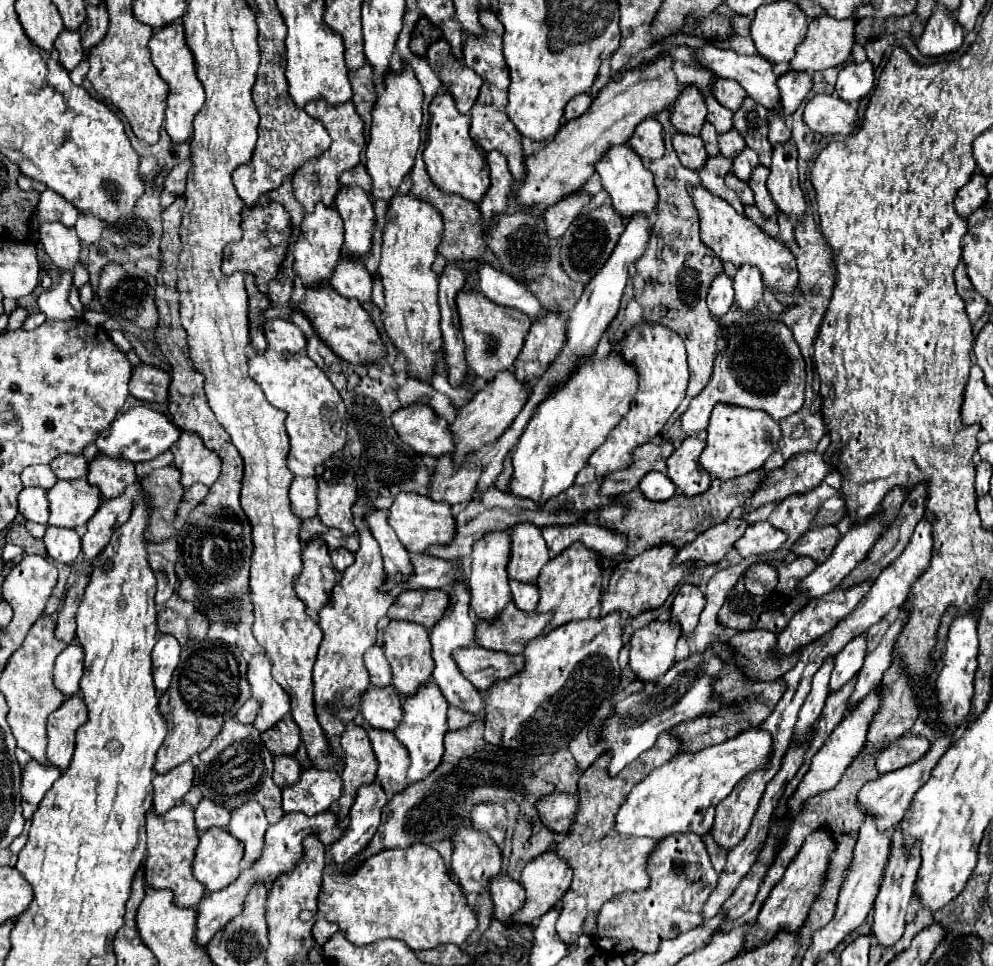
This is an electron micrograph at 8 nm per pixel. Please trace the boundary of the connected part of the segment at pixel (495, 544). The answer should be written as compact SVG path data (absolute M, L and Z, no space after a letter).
M495 531L487 533L483 539L479 539L473 545L473 563L469 573L469 585L471 585L471 611L477 621L493 623L495 617L511 603L511 591L507 583L507 559L509 559L509 533L507 531Z

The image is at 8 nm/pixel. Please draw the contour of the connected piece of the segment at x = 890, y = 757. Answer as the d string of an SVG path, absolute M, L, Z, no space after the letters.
M915 731L905 733L901 735L901 739L891 741L877 753L877 769L879 773L887 773L893 769L905 767L907 763L913 763L915 759L923 757L927 753L927 747L929 747L929 741L923 735Z

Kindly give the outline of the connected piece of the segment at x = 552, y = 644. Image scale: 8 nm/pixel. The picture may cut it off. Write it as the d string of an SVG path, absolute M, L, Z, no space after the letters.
M611 611L605 617L571 621L527 643L523 651L527 667L521 675L495 683L485 695L485 739L529 755L567 749L593 719L599 705L619 691L621 667L617 657L623 647L621 619L621 611Z

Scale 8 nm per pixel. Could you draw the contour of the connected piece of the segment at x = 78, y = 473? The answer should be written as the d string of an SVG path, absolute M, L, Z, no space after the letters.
M59 455L59 459L51 463L51 469L55 471L57 479L65 479L65 481L83 479L89 473L89 465L83 455Z

